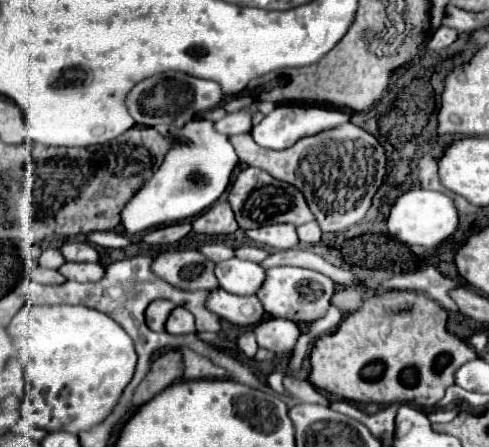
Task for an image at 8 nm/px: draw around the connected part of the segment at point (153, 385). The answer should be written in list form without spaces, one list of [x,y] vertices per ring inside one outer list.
[[[166,351],[156,361],[146,375],[146,379],[134,391],[134,405],[142,405],[156,397],[160,391],[170,387],[174,381],[184,377],[184,359],[180,351]]]

